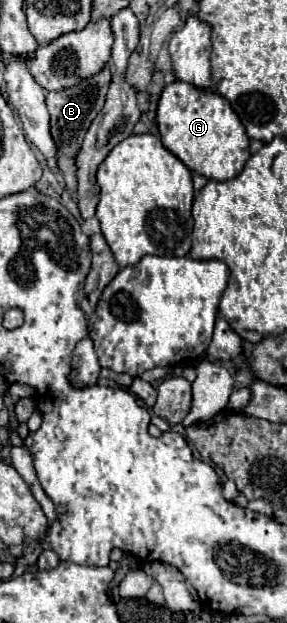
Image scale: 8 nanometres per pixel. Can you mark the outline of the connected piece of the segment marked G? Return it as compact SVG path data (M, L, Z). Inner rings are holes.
M181 80L165 86L157 108L157 124L165 148L173 152L191 172L209 180L233 180L251 156L243 124L229 102L213 90L197 90Z

